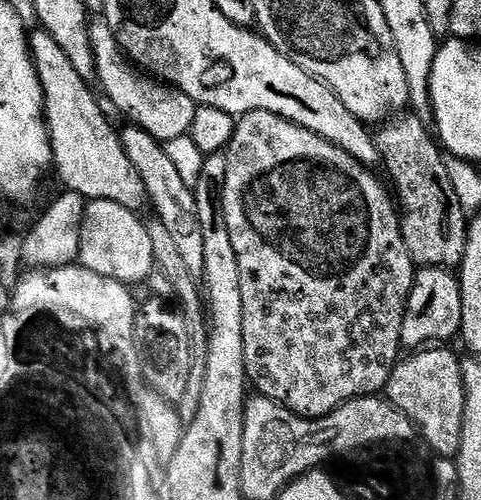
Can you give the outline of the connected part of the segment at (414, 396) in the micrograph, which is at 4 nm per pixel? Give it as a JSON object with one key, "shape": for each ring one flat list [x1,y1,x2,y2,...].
{"shape":[[421,348,393,367,387,399,409,417,430,449,444,459,456,459,463,440,465,419,465,372,449,348]]}

